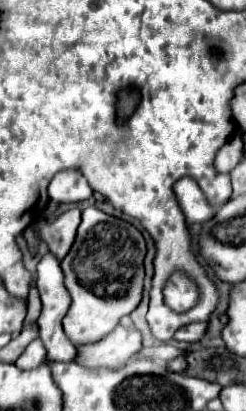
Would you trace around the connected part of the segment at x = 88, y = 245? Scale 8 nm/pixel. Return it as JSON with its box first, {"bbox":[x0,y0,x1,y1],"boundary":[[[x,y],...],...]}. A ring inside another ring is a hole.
{"bbox":[62,206,146,346],"boundary":[[[94,206],[82,210],[78,238],[72,246],[72,252],[68,252],[68,256],[64,258],[66,288],[72,296],[72,304],[62,319],[62,326],[66,336],[76,346],[94,344],[96,340],[104,338],[108,332],[112,332],[118,326],[124,314],[132,312],[130,302],[124,294],[136,296],[132,298],[132,302],[140,304],[142,280],[144,280],[144,266],[142,266],[144,254],[146,254],[144,238],[130,222],[108,216]],[[106,270],[108,272],[112,270],[112,274],[108,276]],[[104,326],[112,326],[112,328],[104,328]]]}

